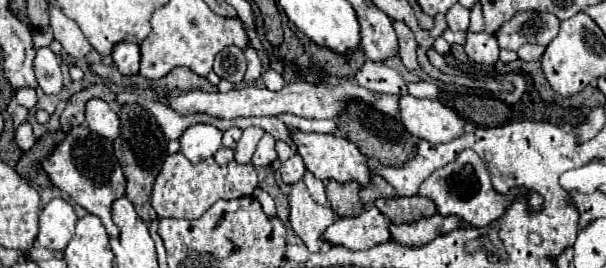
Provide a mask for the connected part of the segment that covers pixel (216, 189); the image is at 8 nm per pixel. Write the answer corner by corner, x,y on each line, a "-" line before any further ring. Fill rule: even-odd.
181,151
173,153
165,159
155,183
153,183
153,209
163,217
175,217
175,219
197,219
201,217
209,207
213,207
219,199
237,199
237,197
247,197
253,195
257,189
259,179
257,171
251,163
241,165
237,161
231,161
227,165
217,165
213,157
201,161
201,163
191,163

